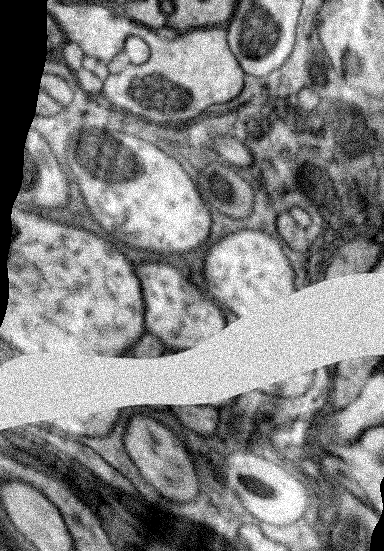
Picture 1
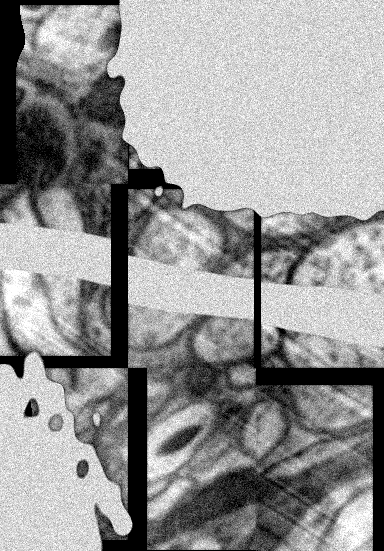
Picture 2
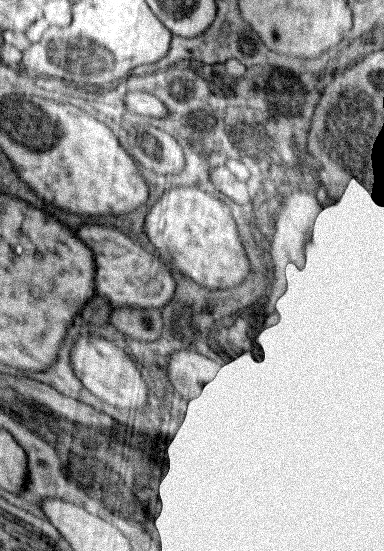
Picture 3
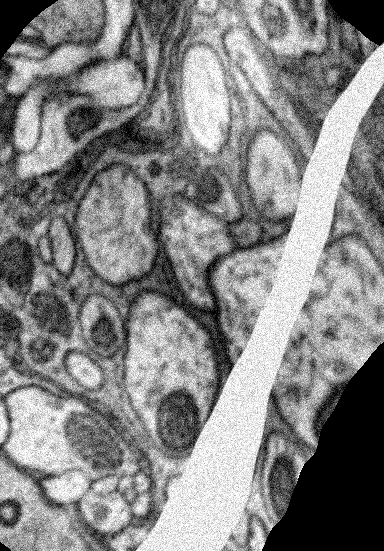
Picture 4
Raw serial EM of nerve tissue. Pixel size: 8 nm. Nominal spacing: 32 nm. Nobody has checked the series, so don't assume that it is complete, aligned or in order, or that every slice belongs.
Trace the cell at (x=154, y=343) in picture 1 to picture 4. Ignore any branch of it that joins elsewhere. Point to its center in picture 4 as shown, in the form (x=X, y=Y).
(x=248, y=232)

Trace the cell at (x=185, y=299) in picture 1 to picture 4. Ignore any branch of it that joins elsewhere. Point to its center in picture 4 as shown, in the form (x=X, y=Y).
(x=193, y=239)

